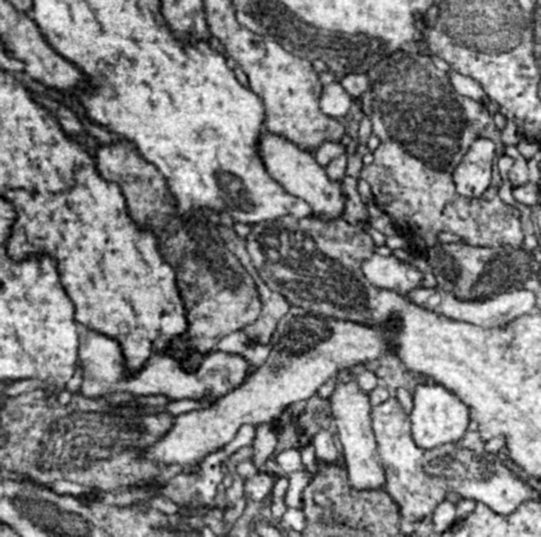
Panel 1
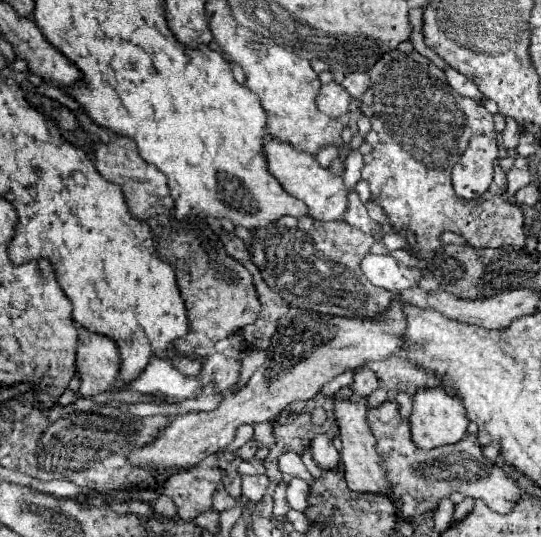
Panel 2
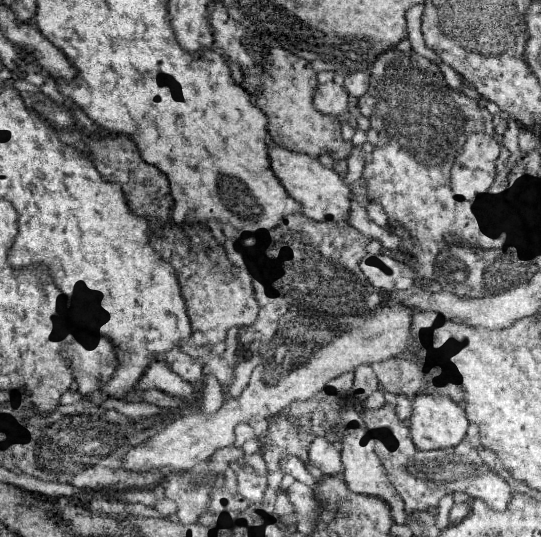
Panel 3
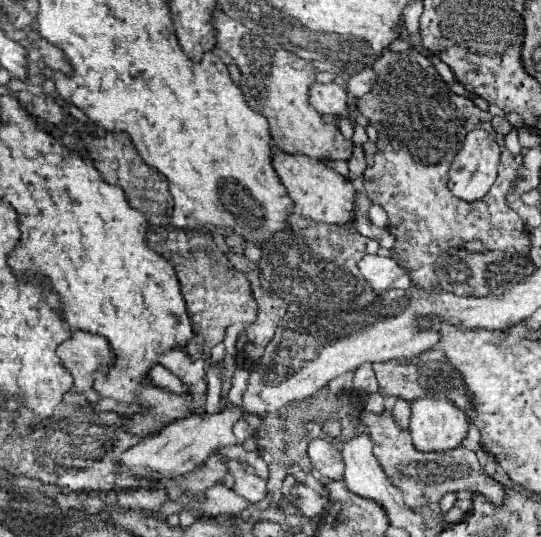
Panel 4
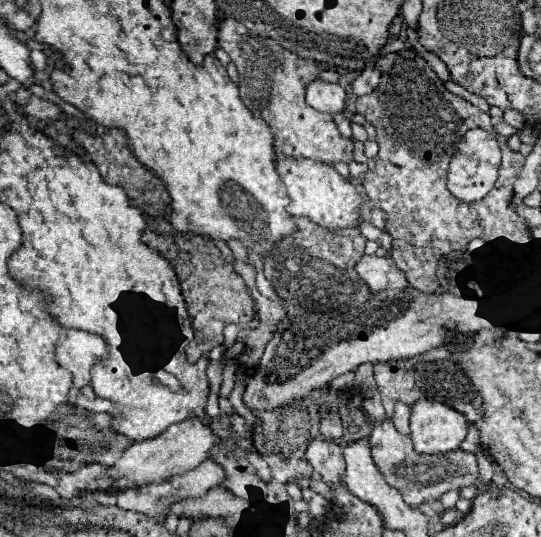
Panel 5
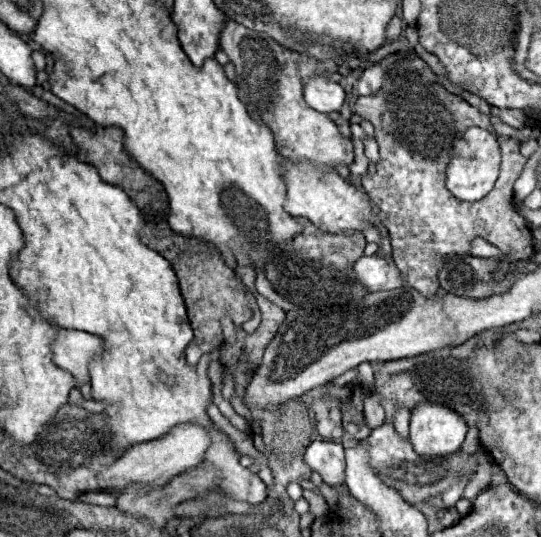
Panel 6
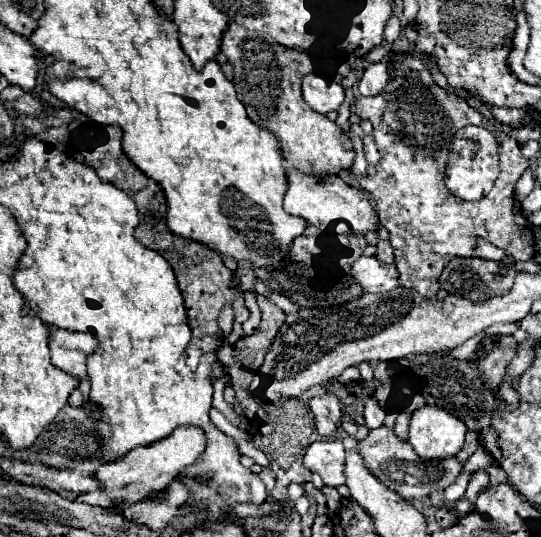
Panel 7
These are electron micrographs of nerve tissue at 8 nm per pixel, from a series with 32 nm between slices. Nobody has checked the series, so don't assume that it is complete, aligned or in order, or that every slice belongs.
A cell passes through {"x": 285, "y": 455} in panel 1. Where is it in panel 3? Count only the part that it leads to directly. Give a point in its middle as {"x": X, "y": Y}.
{"x": 292, "y": 466}

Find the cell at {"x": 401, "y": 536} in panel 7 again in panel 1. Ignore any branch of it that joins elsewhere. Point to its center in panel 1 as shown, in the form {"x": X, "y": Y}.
{"x": 351, "y": 407}

